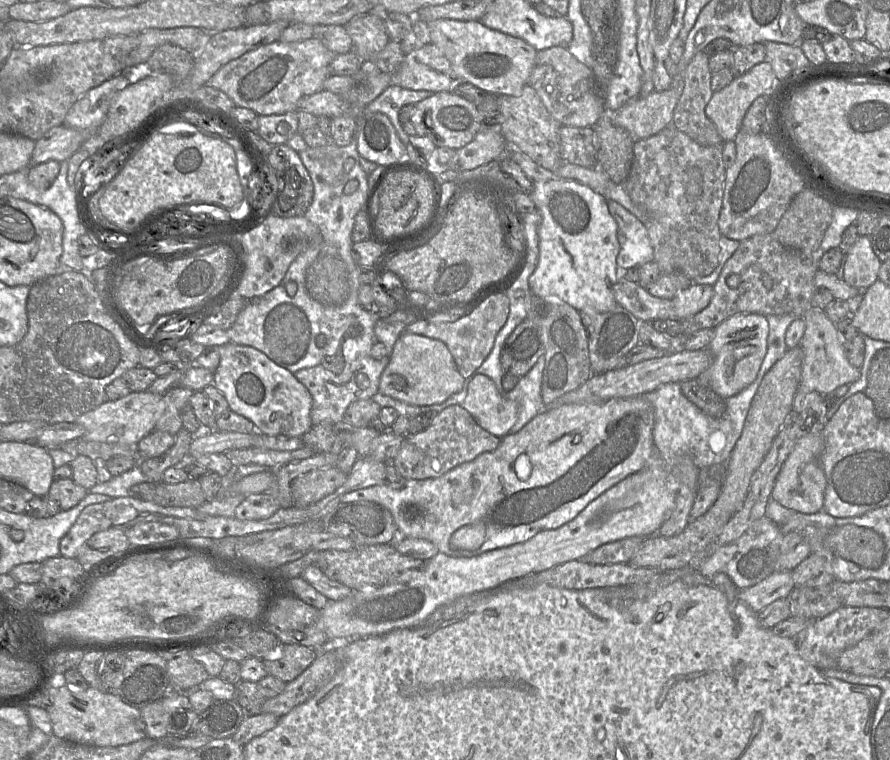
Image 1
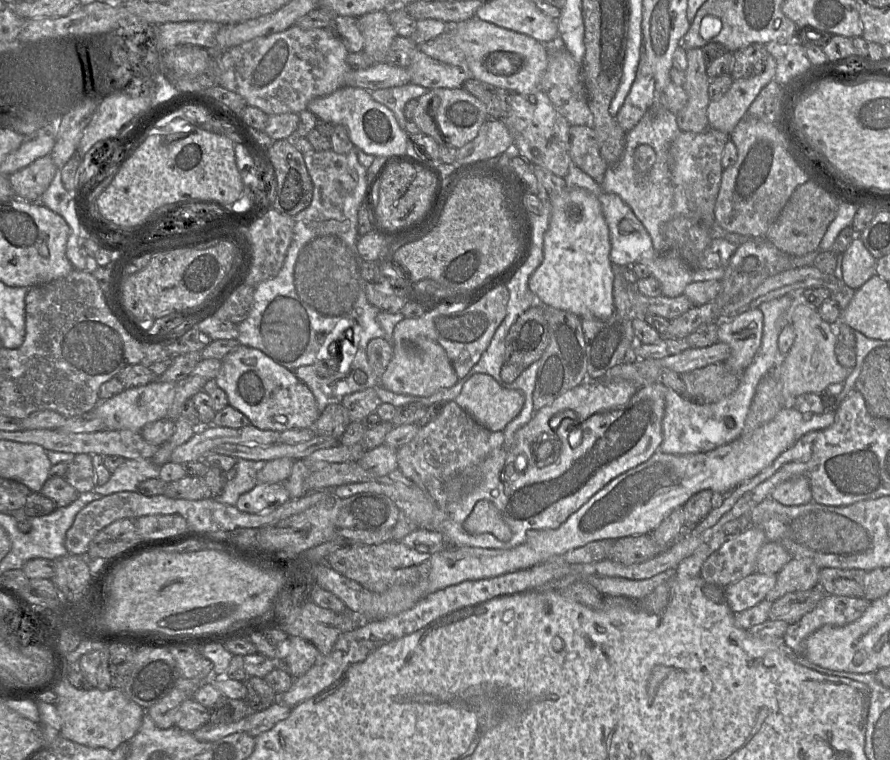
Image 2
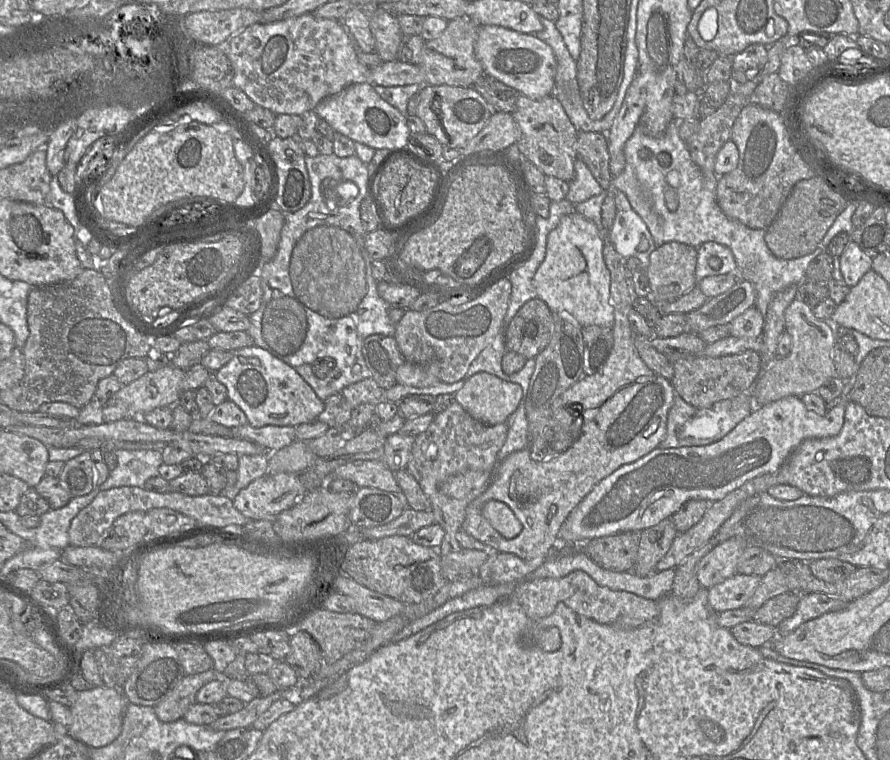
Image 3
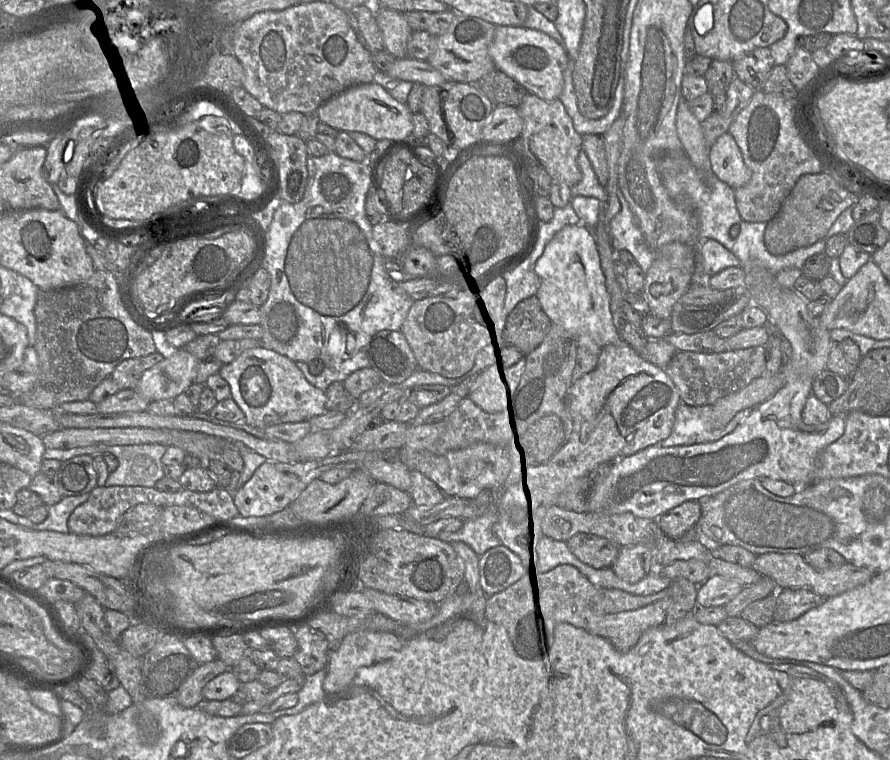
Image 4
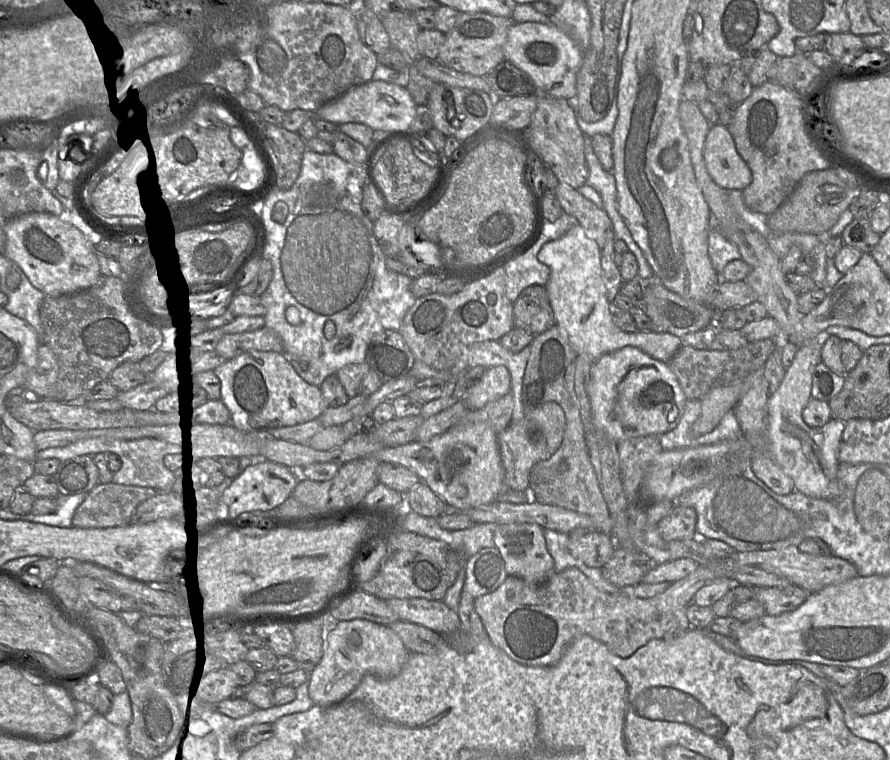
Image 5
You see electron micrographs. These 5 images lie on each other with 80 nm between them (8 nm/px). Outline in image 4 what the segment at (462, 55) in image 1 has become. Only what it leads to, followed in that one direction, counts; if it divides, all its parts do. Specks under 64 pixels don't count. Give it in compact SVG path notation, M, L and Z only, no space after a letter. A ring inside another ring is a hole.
M496 26L489 54L496 69L521 84L528 93L552 101L563 89L563 74L570 57L565 47L549 35L525 26Z

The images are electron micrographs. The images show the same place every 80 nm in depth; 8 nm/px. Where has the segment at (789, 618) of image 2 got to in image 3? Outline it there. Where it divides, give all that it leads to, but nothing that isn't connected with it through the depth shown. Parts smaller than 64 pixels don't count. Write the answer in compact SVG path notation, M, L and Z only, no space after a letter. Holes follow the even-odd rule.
M786 592L769 599L755 610L753 621L777 627L783 620L795 613L800 595L795 592Z

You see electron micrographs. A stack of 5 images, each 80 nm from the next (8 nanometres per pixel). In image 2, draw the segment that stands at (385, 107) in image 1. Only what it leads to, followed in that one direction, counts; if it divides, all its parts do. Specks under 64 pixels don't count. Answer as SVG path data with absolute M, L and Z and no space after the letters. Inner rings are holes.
M408 83L402 86L377 89L372 91L371 95L375 101L389 108L393 112L399 126L406 130L406 118L404 116L406 103L411 99L418 99L428 90L423 86Z

